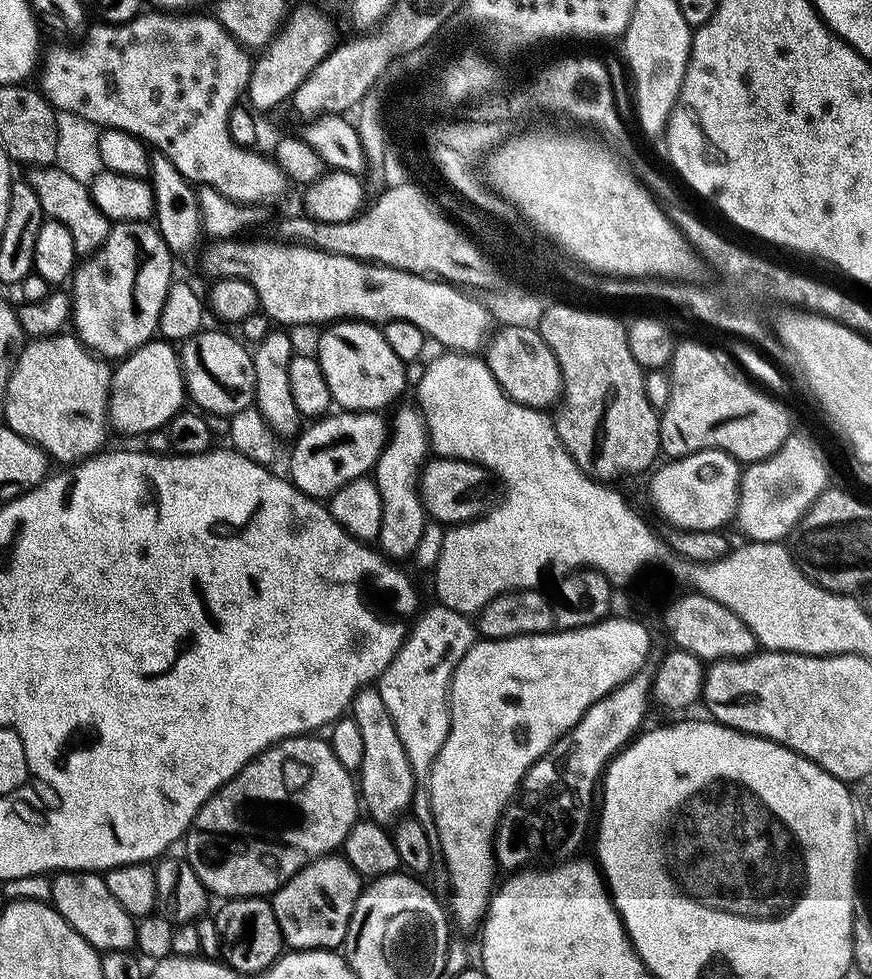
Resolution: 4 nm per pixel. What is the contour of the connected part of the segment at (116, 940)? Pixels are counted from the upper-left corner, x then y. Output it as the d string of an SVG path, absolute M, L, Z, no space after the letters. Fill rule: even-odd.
M57 872L51 877L52 897L50 903L56 913L97 952L103 954L114 950L129 951L136 943L137 921L122 906L106 887L99 872Z

